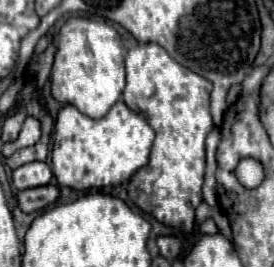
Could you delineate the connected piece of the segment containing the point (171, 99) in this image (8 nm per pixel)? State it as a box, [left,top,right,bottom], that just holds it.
[123,44,213,234]

